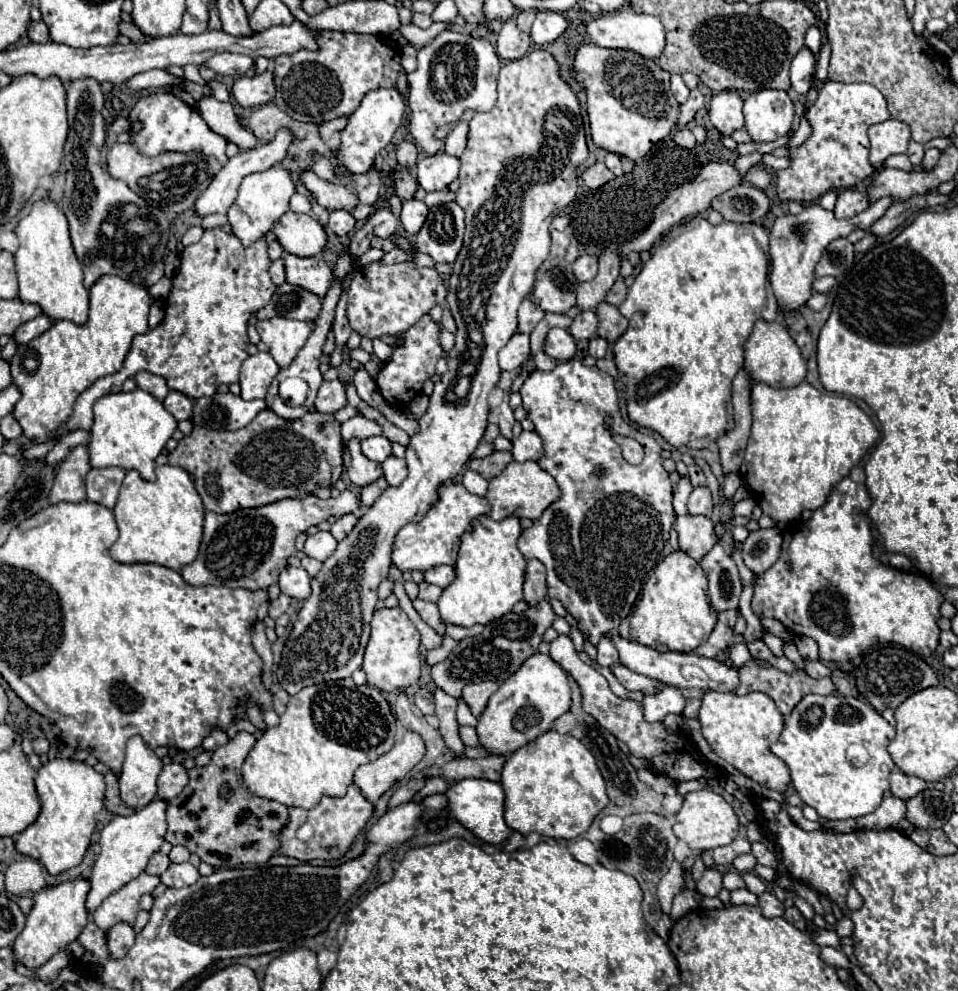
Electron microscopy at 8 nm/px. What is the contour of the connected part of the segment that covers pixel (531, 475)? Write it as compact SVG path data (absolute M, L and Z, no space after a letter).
M510 462L500 476L492 478L488 482L488 492L486 492L486 500L492 506L490 518L494 520L504 520L508 516L516 516L516 518L532 518L536 520L542 510L546 510L546 506L550 506L550 502L558 500L558 484L556 480L542 470L536 462Z

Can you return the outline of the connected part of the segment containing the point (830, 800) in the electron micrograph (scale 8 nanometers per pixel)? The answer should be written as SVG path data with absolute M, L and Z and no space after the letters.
M808 694L788 716L782 736L776 744L772 744L772 752L786 762L792 774L792 786L808 806L816 808L818 816L826 820L848 820L870 814L880 806L882 796L888 790L888 774L894 770L894 762L888 754L888 744L894 740L894 736L894 726L888 724L864 700L854 696Z

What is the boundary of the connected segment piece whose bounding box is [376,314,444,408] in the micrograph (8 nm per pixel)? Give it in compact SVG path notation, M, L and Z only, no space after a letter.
M424 314L414 326L410 326L406 332L402 332L396 344L392 344L392 354L388 360L382 362L382 368L376 376L376 386L386 402L398 408L406 408L410 400L418 398L422 394L422 386L428 378L432 378L436 372L436 362L442 356L440 346L440 332L442 326L430 318L430 314Z

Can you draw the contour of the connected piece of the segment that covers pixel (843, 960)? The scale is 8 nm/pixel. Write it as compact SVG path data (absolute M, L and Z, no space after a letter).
M826 946L826 948L822 948L822 958L824 958L830 966L834 966L834 968L844 968L844 970L848 970L848 972L852 974L852 970L850 970L850 960L848 960L848 956L846 956L844 952Z

